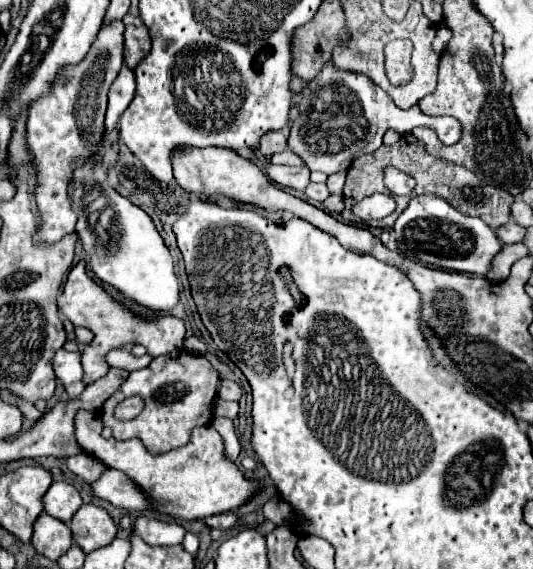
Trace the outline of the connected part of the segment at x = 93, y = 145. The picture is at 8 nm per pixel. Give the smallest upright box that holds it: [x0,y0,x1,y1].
[25,22,123,244]

